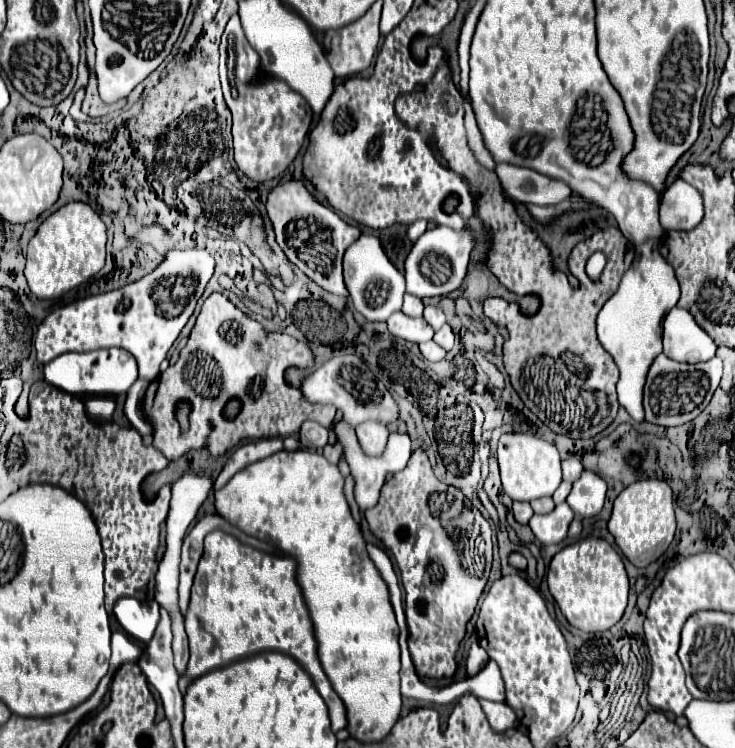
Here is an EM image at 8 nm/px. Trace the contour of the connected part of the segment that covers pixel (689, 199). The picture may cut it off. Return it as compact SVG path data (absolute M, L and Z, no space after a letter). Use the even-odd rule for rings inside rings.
M676 180L660 202L660 224L664 230L690 230L698 226L704 216L704 204L700 192L684 182Z

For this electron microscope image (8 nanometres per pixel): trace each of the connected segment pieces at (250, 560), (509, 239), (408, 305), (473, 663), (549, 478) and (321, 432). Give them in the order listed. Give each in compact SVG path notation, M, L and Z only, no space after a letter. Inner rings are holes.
M222 530L206 534L204 554L194 576L192 600L184 626L190 640L190 662L178 680L183 695L191 681L210 670L222 668L242 656L276 650L296 658L312 676L316 690L328 706L332 730L338 732L346 728L344 704L332 690L332 684L318 660L314 626L302 590L296 582L296 564L292 558L266 554L242 544L238 538Z
M444 56L436 74L426 82L424 90L400 94L396 100L396 114L408 128L420 128L428 140L434 138L438 152L446 158L448 166L460 176L468 178L482 196L476 200L476 214L486 226L492 228L494 246L488 254L488 268L498 280L514 294L534 294L540 298L536 314L526 316L518 304L506 302L501 297L484 300L484 314L498 326L506 326L508 340L504 342L504 366L510 376L512 388L518 392L522 402L556 434L570 438L592 438L602 432L620 408L616 398L618 366L612 356L602 348L596 336L596 316L604 302L618 290L620 278L626 272L624 256L630 242L618 228L604 228L594 236L582 240L575 246L568 259L568 268L576 276L580 286L572 290L567 275L554 268L548 248L542 240L520 222L512 202L502 194L496 172L484 168L472 154L466 142L464 130L464 100L452 82L448 56ZM450 92L458 102L458 112L450 116L444 108L442 94ZM594 252L606 254L606 268L598 282L592 282L586 272L586 260Z
M404 294L404 306L402 306L402 312L406 316L422 316L422 310L424 310L424 304L420 298L412 296L412 294Z
M472 644L468 660L466 660L466 672L468 676L474 676L478 670L482 670L482 666L488 662L488 654L484 652L484 648L480 644Z
M522 432L504 434L498 444L498 464L500 464L504 492L512 500L530 502L536 498L552 496L562 482L560 456L558 456L556 446L532 434L522 434Z
M304 422L301 426L299 437L303 445L308 449L322 449L328 443L329 432L323 426L315 426Z

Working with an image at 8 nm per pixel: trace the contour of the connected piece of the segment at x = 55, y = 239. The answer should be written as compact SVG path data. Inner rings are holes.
M68 202L48 216L26 252L26 280L38 298L60 298L102 270L106 260L106 226L100 214L84 202Z

